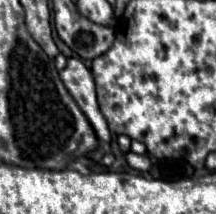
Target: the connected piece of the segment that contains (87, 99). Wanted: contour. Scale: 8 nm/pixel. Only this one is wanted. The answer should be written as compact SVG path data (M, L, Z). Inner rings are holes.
M68 59L68 65L64 71L60 71L60 79L64 81L66 89L74 97L74 101L80 105L82 113L90 121L98 141L110 143L112 133L108 129L108 123L104 121L104 115L98 109L96 101L96 89L94 89L94 79L88 67L80 59Z

